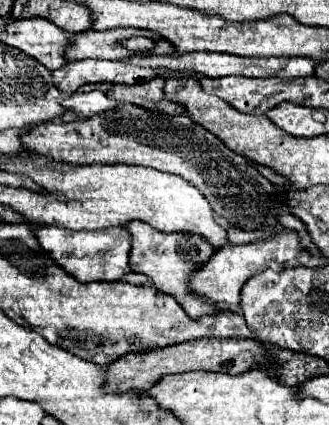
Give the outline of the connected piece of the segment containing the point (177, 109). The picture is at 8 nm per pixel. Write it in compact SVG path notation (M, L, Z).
M155 77L155 81L147 81L145 85L97 85L107 97L123 103L133 103L145 107L149 111L165 113L165 115L179 115L185 113L183 105L177 105L163 95L163 77Z

